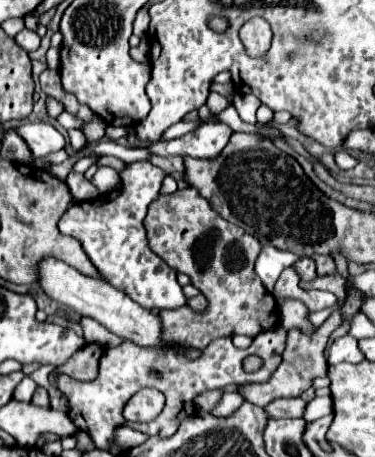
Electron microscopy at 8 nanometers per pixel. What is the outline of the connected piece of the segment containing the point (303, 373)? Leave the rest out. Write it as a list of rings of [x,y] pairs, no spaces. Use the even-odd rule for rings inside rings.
[[[334,312],[318,330],[316,334],[308,336],[308,334],[302,334],[300,330],[292,330],[288,332],[286,336],[286,350],[282,354],[282,362],[280,366],[272,372],[272,376],[262,382],[262,384],[242,384],[238,388],[240,396],[250,402],[250,404],[256,404],[256,406],[266,406],[270,400],[276,400],[276,398],[294,398],[294,396],[300,396],[302,392],[306,392],[310,386],[312,386],[312,380],[318,378],[318,376],[326,376],[326,358],[324,358],[324,348],[326,348],[326,342],[328,342],[328,336],[332,334],[332,330],[336,326],[342,324],[342,314],[340,312]]]

